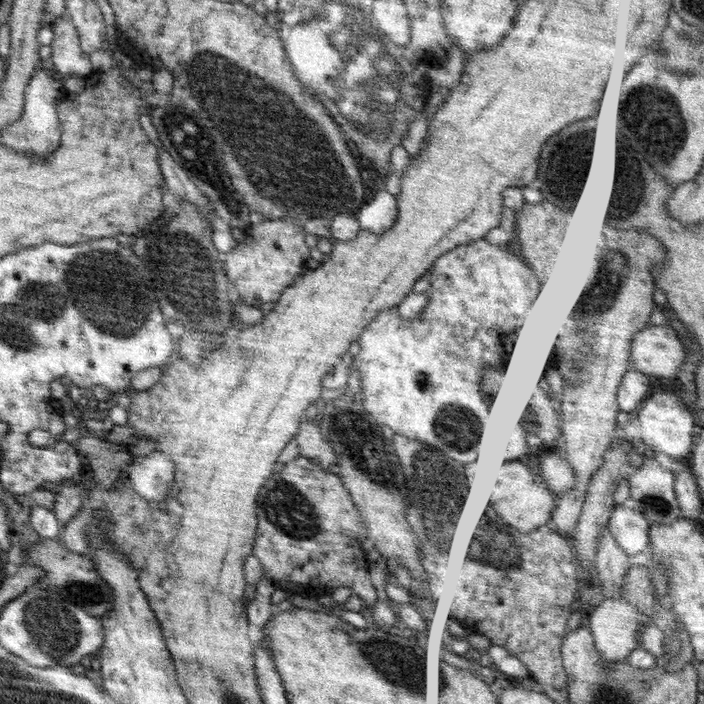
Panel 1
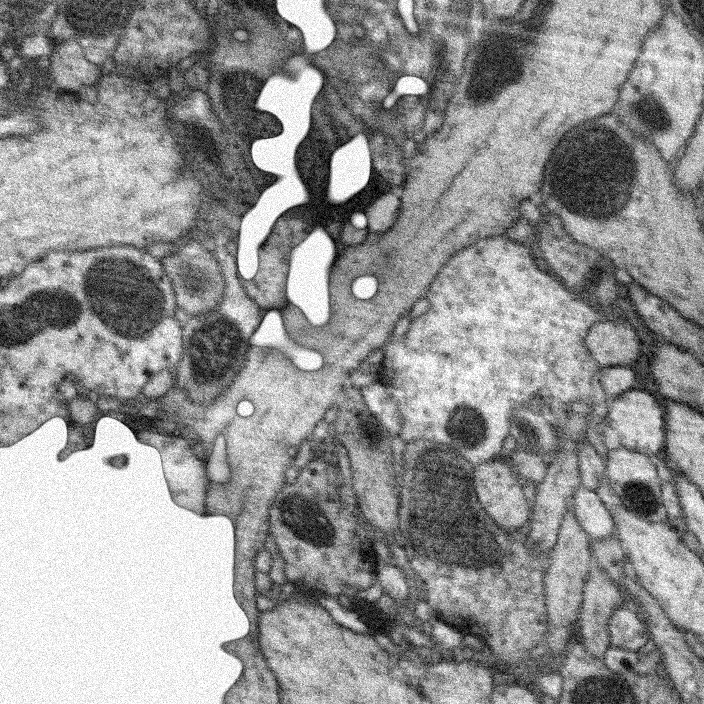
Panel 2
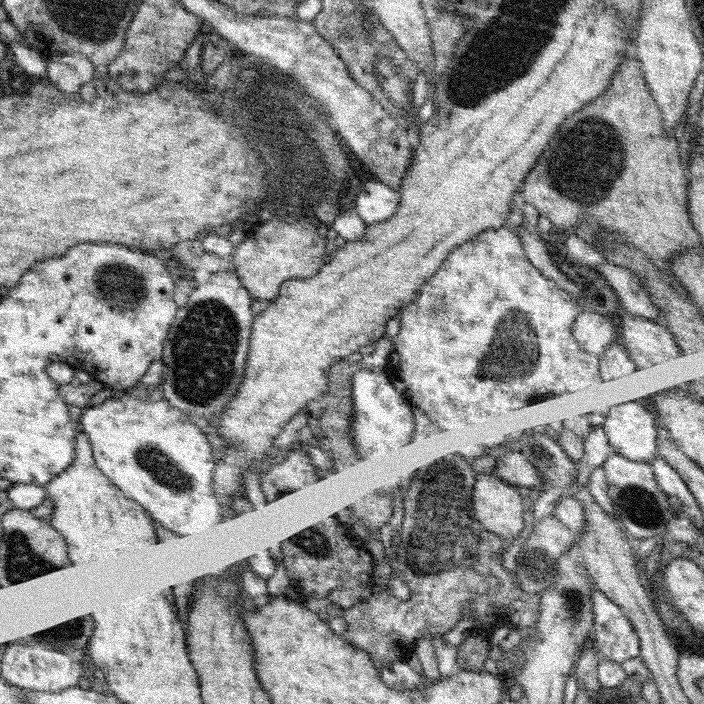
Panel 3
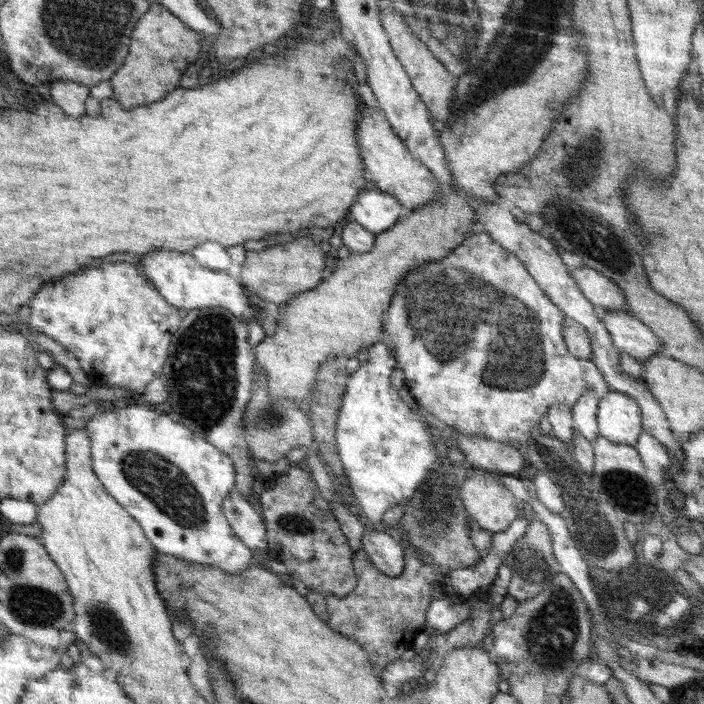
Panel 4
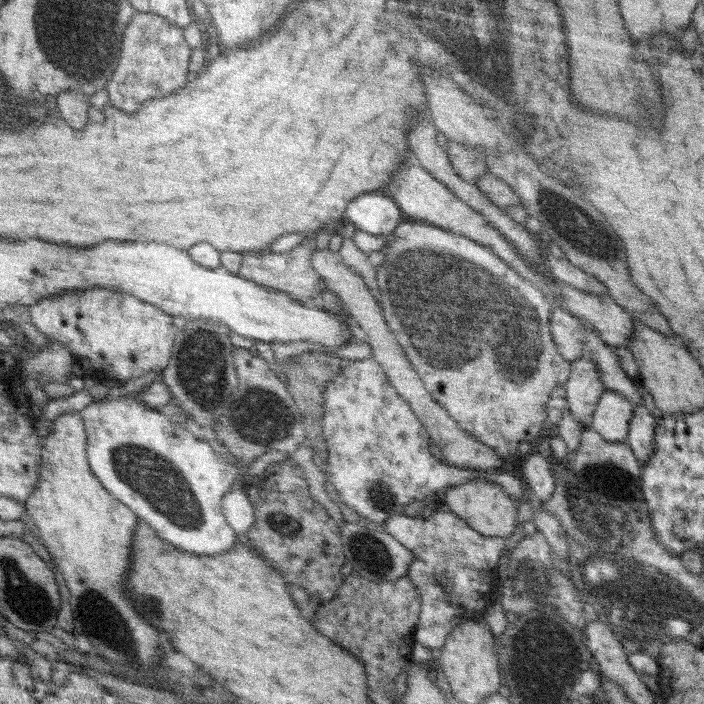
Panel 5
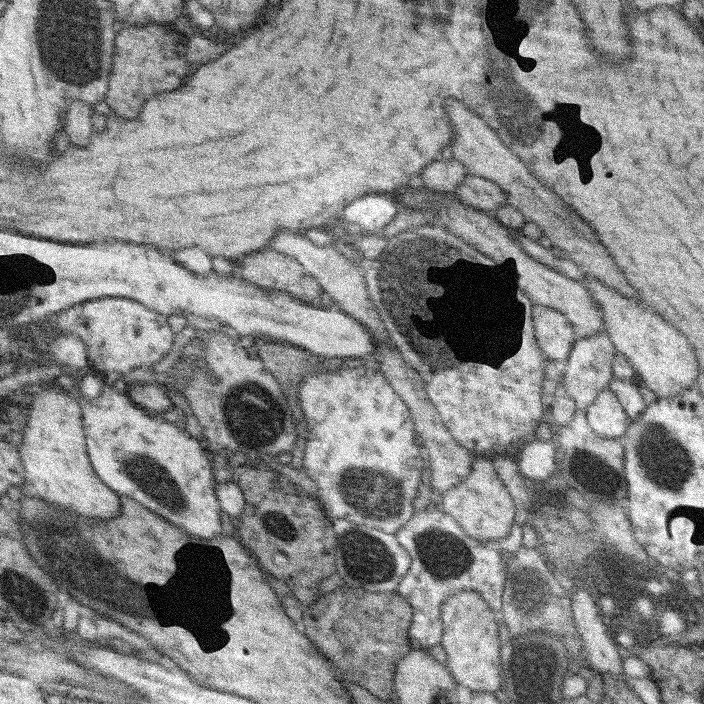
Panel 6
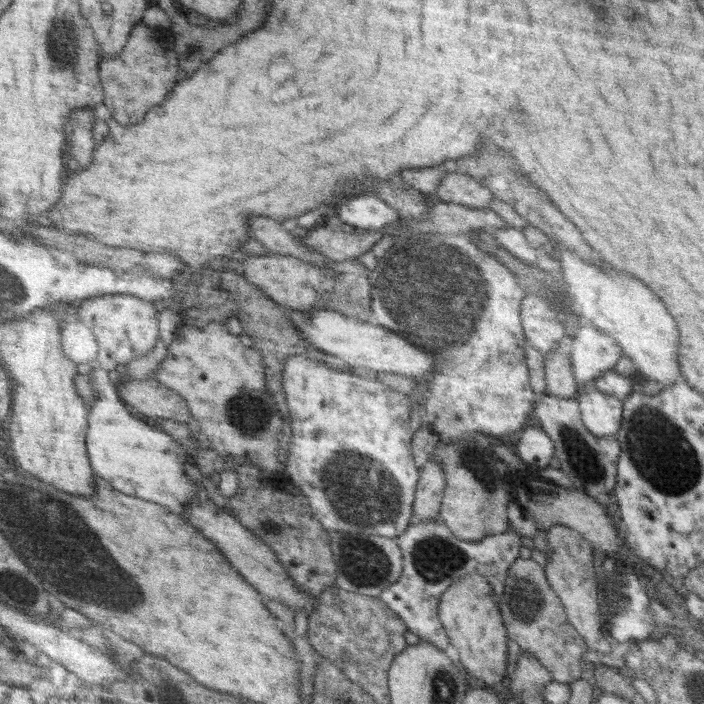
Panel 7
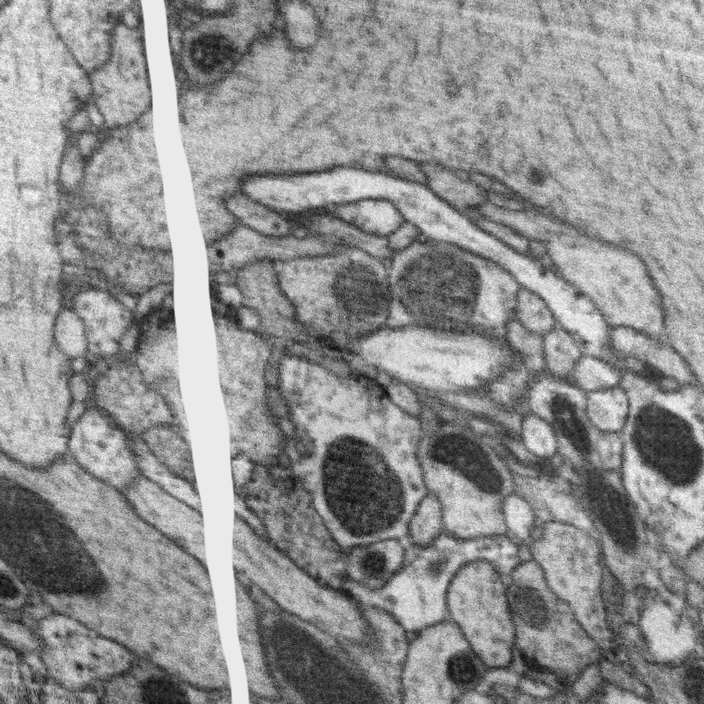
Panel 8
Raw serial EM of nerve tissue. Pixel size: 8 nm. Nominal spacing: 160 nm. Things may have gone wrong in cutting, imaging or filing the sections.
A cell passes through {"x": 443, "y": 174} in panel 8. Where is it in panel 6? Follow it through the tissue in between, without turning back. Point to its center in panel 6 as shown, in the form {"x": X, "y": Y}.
{"x": 482, "y": 194}

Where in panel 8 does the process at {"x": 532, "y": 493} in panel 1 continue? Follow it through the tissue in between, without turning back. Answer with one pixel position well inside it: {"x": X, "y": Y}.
{"x": 471, "y": 480}

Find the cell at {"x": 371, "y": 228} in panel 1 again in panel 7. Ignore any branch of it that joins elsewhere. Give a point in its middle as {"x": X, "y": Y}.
{"x": 369, "y": 212}

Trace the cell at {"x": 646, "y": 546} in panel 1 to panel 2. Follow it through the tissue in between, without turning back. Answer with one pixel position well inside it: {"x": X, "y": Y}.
{"x": 592, "y": 515}

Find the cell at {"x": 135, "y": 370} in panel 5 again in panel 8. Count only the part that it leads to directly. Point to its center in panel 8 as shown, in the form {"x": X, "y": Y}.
{"x": 105, "y": 320}

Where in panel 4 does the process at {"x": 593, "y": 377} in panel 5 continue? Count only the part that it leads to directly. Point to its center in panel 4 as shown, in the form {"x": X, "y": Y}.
{"x": 585, "y": 412}

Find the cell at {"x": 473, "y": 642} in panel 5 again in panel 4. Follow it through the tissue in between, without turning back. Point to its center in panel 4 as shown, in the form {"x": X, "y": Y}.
{"x": 320, "y": 689}

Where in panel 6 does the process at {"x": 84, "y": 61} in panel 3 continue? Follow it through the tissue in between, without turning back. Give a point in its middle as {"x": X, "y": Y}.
{"x": 79, "y": 124}

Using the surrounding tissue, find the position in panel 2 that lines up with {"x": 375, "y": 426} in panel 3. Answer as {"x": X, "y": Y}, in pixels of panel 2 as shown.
{"x": 379, "y": 438}

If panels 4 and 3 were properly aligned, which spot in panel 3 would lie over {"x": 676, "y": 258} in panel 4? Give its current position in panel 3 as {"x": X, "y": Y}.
{"x": 673, "y": 249}

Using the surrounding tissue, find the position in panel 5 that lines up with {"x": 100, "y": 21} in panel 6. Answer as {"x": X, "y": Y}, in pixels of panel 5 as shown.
{"x": 100, "y": 21}

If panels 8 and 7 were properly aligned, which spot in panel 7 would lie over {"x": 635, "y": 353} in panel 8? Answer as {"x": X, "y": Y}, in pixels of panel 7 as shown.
{"x": 624, "y": 355}

